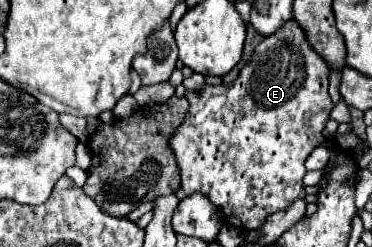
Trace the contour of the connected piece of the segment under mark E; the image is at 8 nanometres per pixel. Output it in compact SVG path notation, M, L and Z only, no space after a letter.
M290 19L254 49L252 59L242 67L240 77L230 83L230 87L206 85L200 93L186 91L190 111L170 139L170 147L180 167L180 189L186 195L196 191L206 195L222 209L226 223L242 231L260 229L268 215L292 205L304 189L304 161L310 151L324 141L322 129L334 107L328 95L328 73L324 59L312 53L312 47L304 41L304 33L300 33L300 27Z

